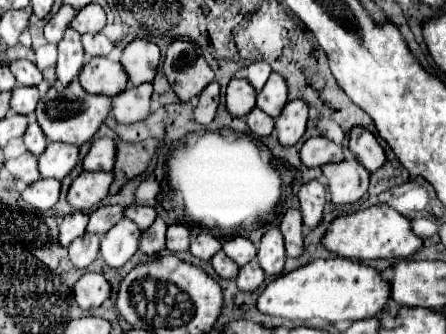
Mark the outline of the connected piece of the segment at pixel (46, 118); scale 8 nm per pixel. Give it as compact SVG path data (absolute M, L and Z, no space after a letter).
M76 80L76 84L72 82L64 90L50 88L36 106L36 118L40 122L40 128L44 130L44 134L48 134L50 140L82 146L88 140L92 140L92 136L98 132L98 128L108 118L110 110L112 110L112 98L110 96L102 96L102 94L92 96L92 94L84 92L80 82Z

